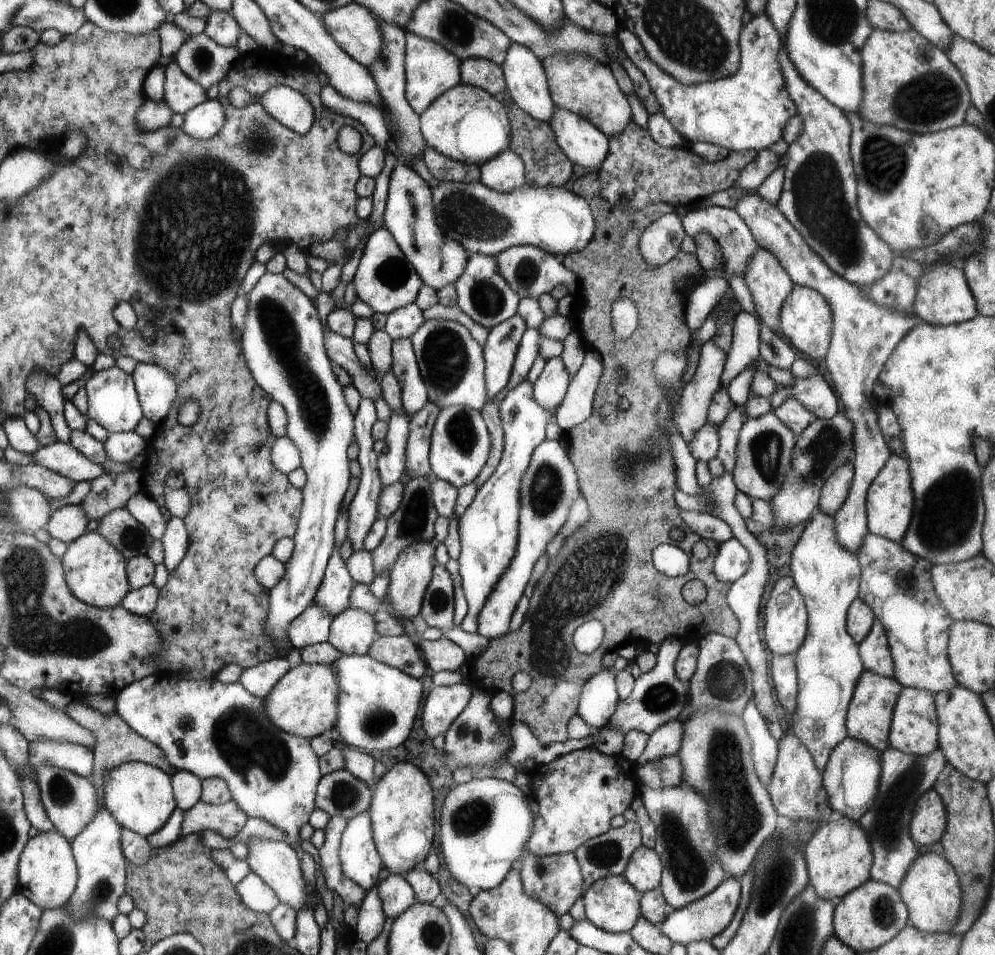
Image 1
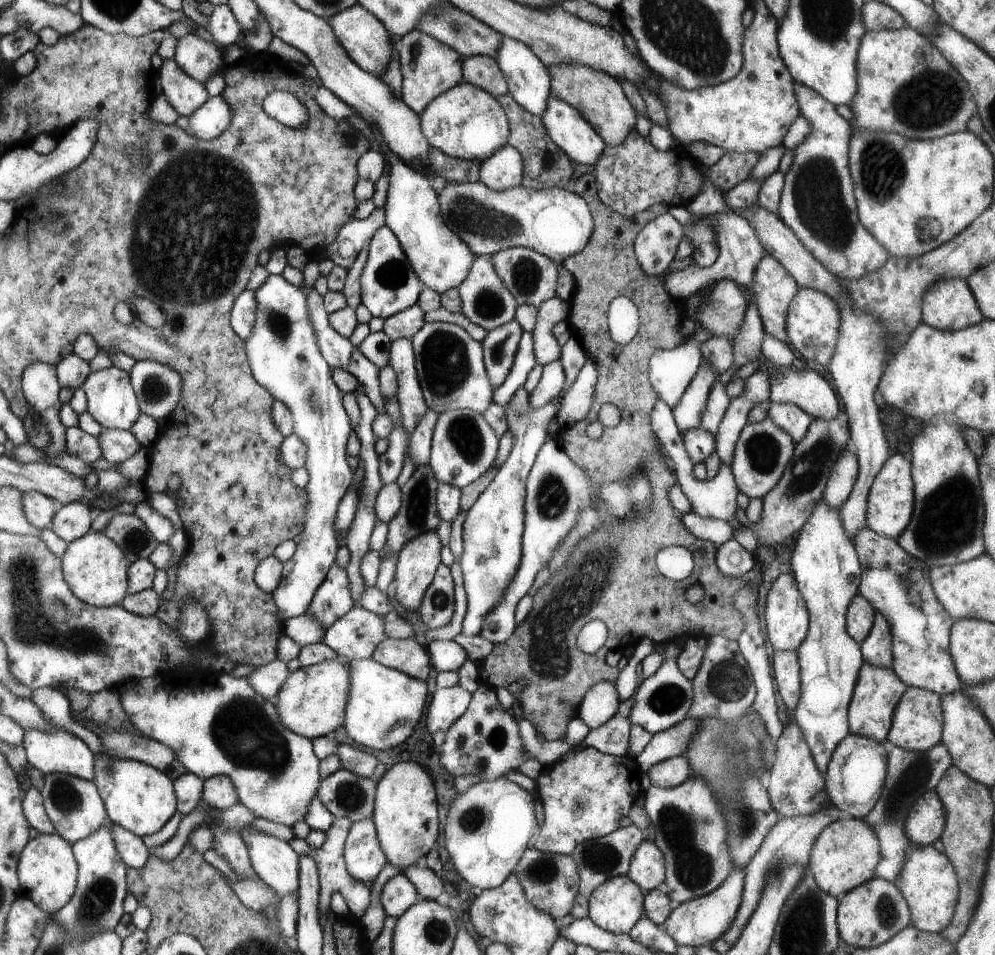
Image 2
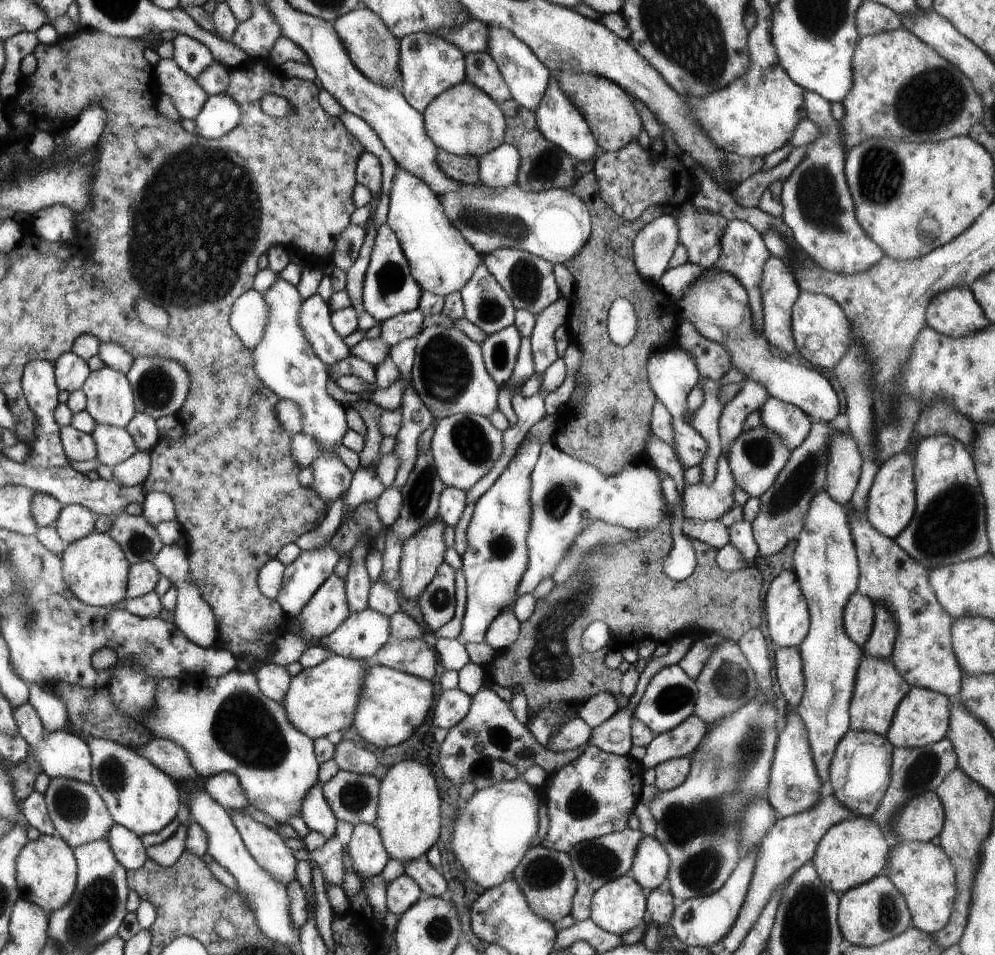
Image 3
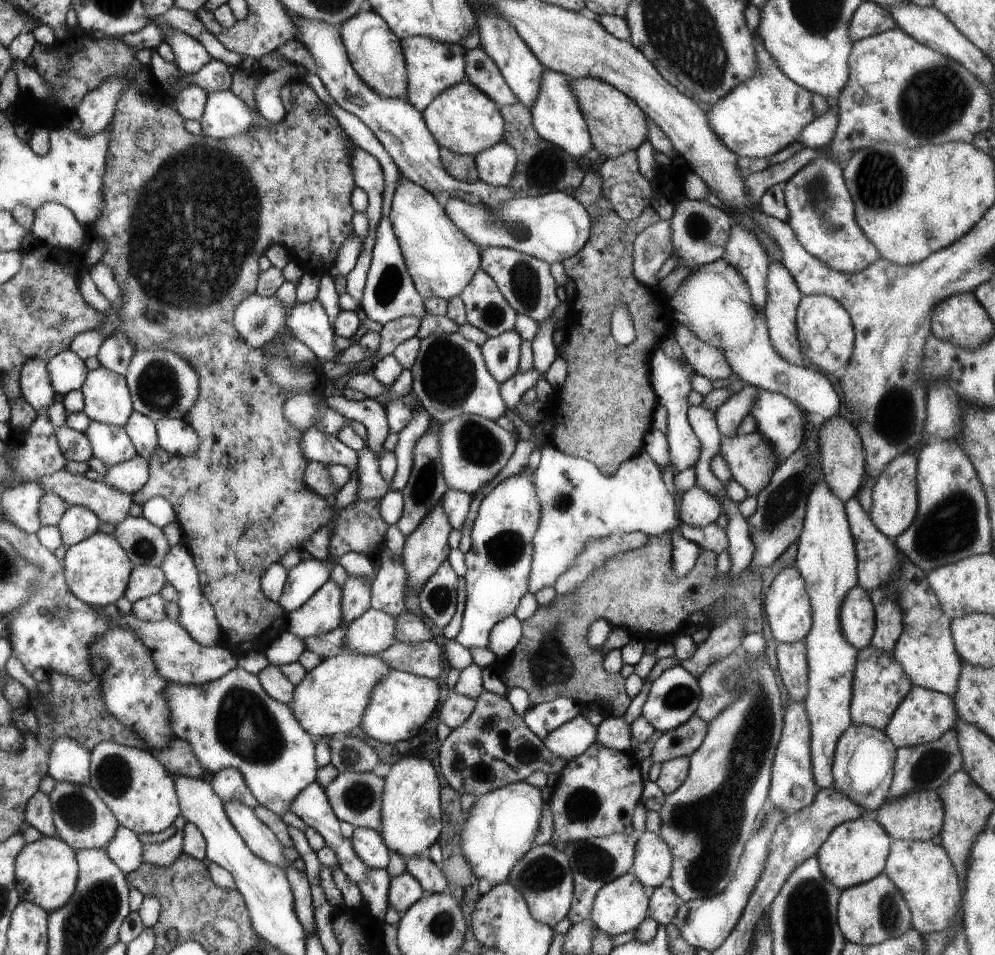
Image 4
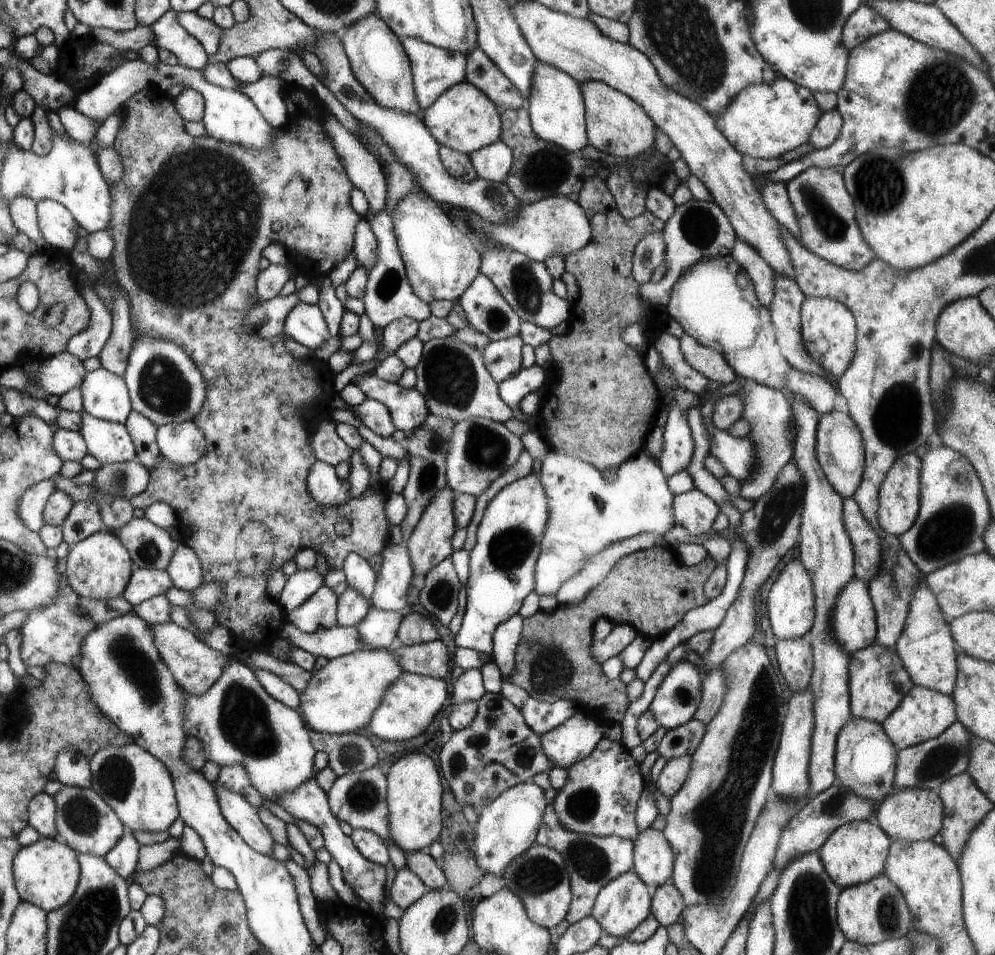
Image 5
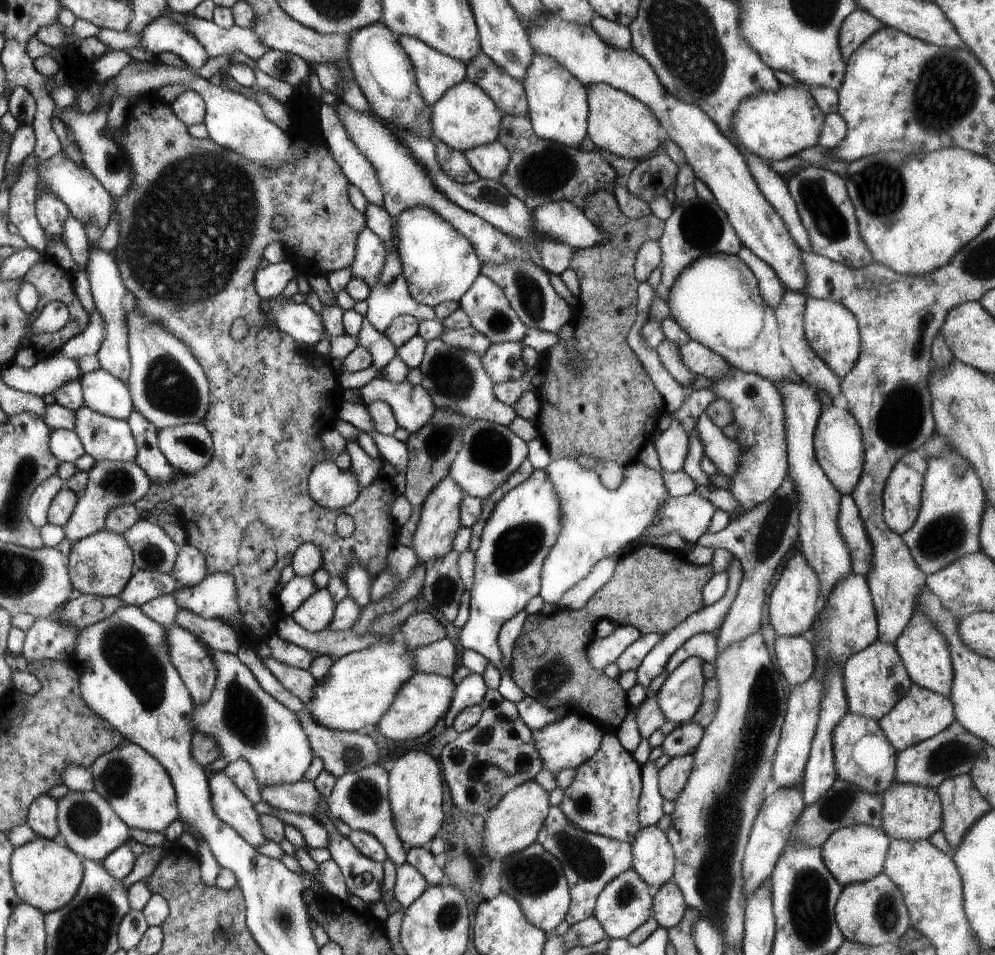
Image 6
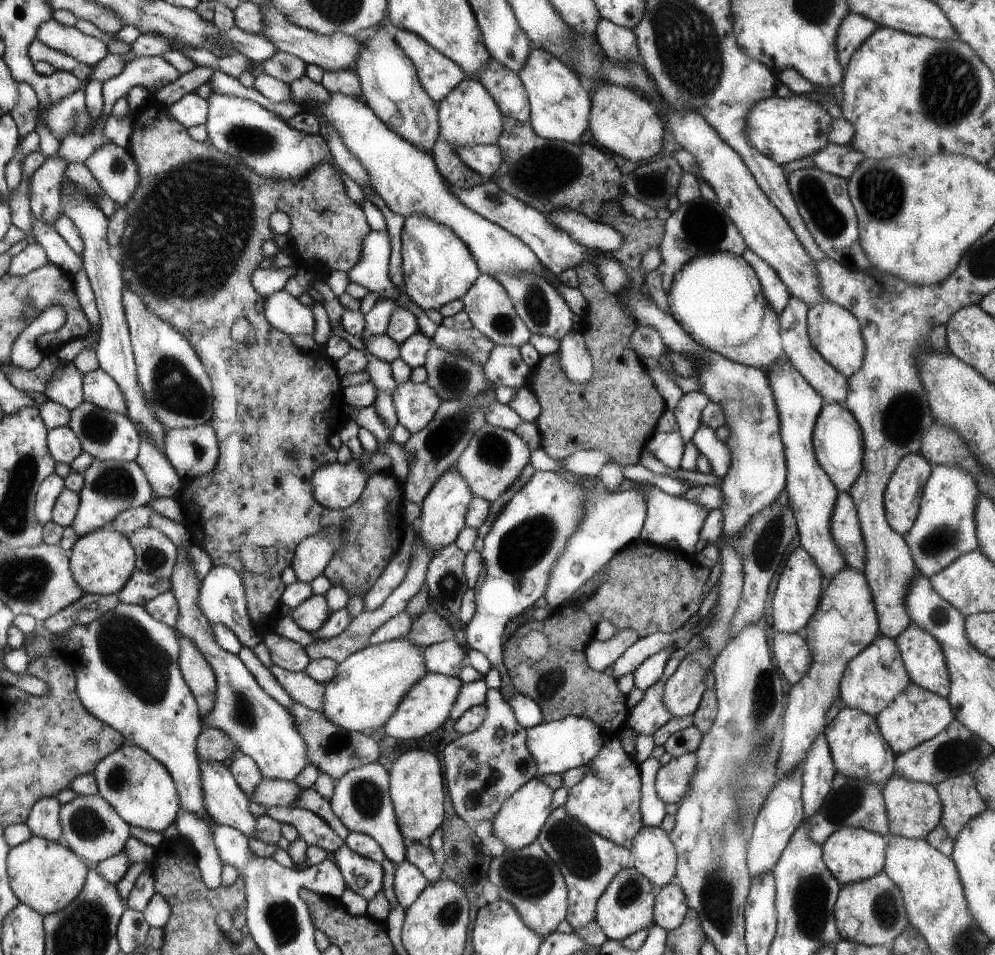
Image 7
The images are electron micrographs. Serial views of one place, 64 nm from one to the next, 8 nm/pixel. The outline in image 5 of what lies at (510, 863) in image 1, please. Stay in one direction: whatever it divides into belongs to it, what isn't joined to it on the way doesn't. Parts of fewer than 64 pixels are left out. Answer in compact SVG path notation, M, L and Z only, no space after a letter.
M531 782L511 786L505 792L501 792L493 802L489 800L477 812L479 816L475 822L477 830L475 830L475 838L471 840L471 852L477 860L477 868L481 868L491 876L501 878L507 864L535 844L537 830L545 814L545 806L547 806L545 790L541 790Z

